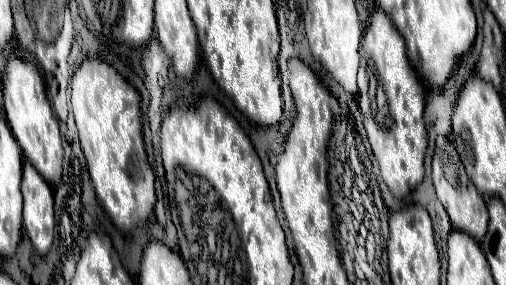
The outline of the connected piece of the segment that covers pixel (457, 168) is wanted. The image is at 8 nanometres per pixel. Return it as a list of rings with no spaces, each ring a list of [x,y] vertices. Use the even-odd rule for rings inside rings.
[[[445,137],[437,139],[437,149],[435,149],[435,155],[433,155],[433,165],[431,165],[431,175],[433,175],[433,185],[435,185],[437,199],[445,207],[453,229],[471,235],[475,241],[481,241],[483,235],[487,233],[487,223],[489,223],[487,207],[485,207],[481,195],[475,193],[475,187],[467,179],[463,163],[461,163],[453,143]]]

